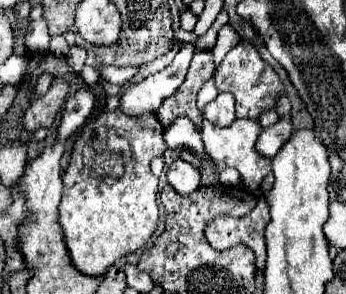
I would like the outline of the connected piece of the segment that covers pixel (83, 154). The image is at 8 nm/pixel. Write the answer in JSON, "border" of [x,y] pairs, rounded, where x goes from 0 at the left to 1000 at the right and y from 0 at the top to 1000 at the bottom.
{"border":[[[353,374],[301,381],[277,408],[254,415],[208,503],[202,558],[179,599],[185,646],[173,680],[173,769],[191,803],[191,837],[208,898],[249,939],[289,939],[341,878],[410,844],[451,782],[457,762],[457,605],[434,585],[434,551],[474,524],[486,503],[468,476],[468,422],[451,388],[410,388],[410,401],[376,401]]]}

